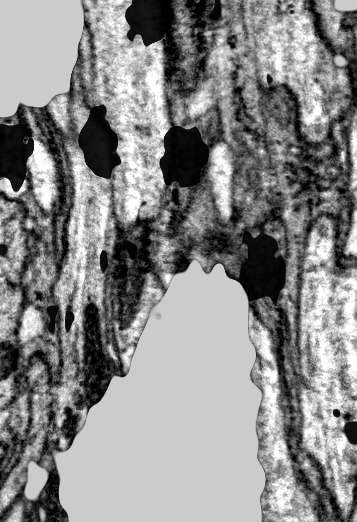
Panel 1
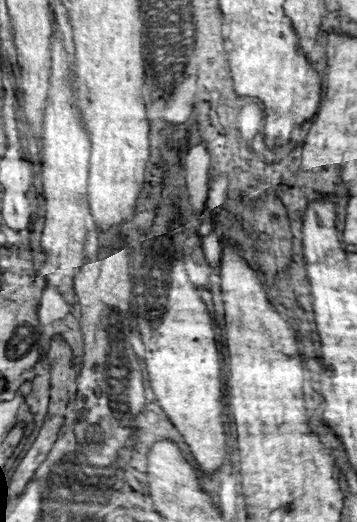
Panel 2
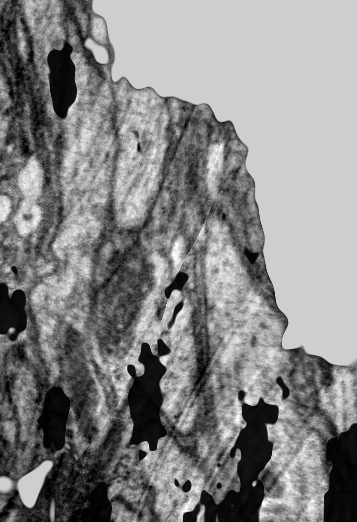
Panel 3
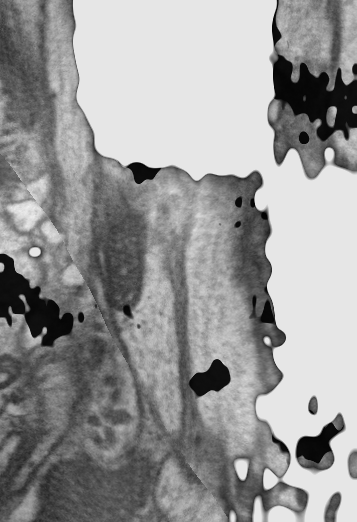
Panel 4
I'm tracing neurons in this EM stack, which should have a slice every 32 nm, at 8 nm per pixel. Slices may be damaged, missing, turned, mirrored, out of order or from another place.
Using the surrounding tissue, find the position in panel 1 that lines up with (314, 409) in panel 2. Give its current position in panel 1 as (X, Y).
(293, 424)

